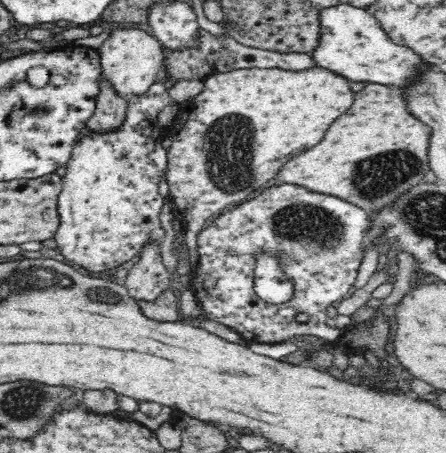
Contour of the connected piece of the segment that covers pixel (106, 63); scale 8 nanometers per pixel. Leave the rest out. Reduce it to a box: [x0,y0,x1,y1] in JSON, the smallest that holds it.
[96,27,165,97]

